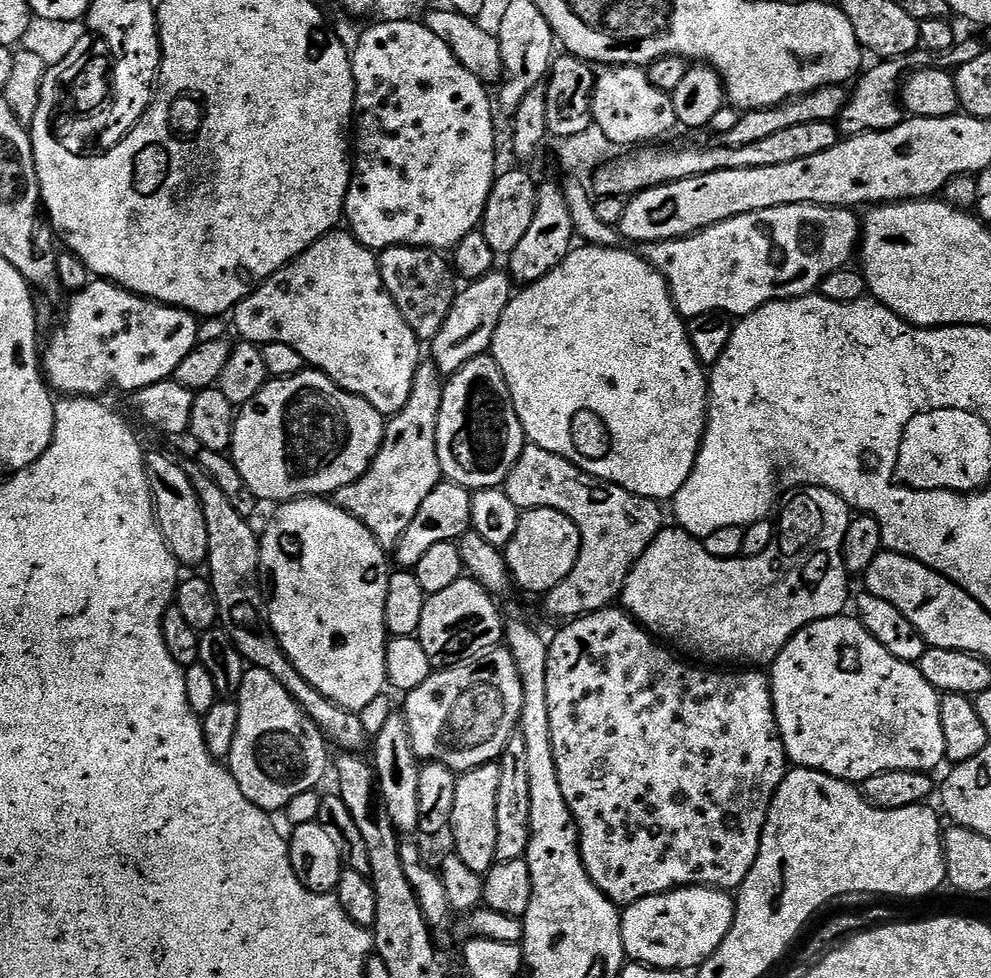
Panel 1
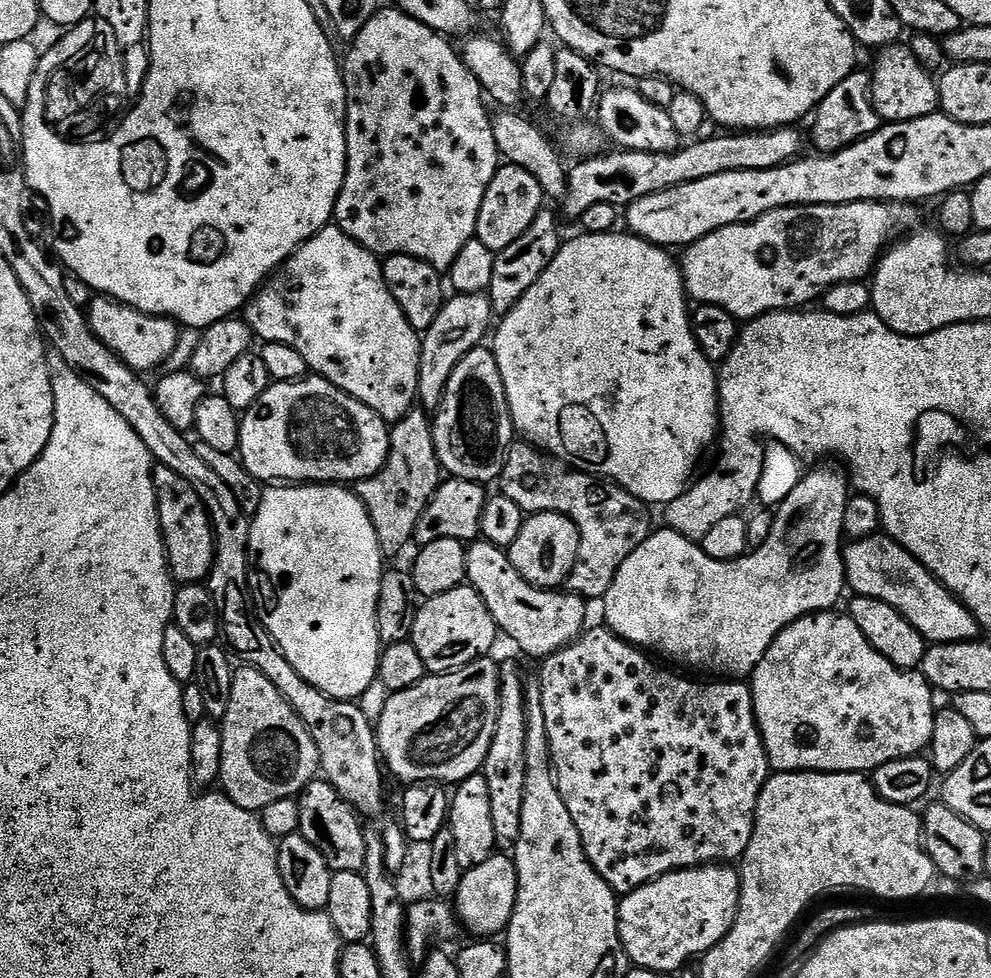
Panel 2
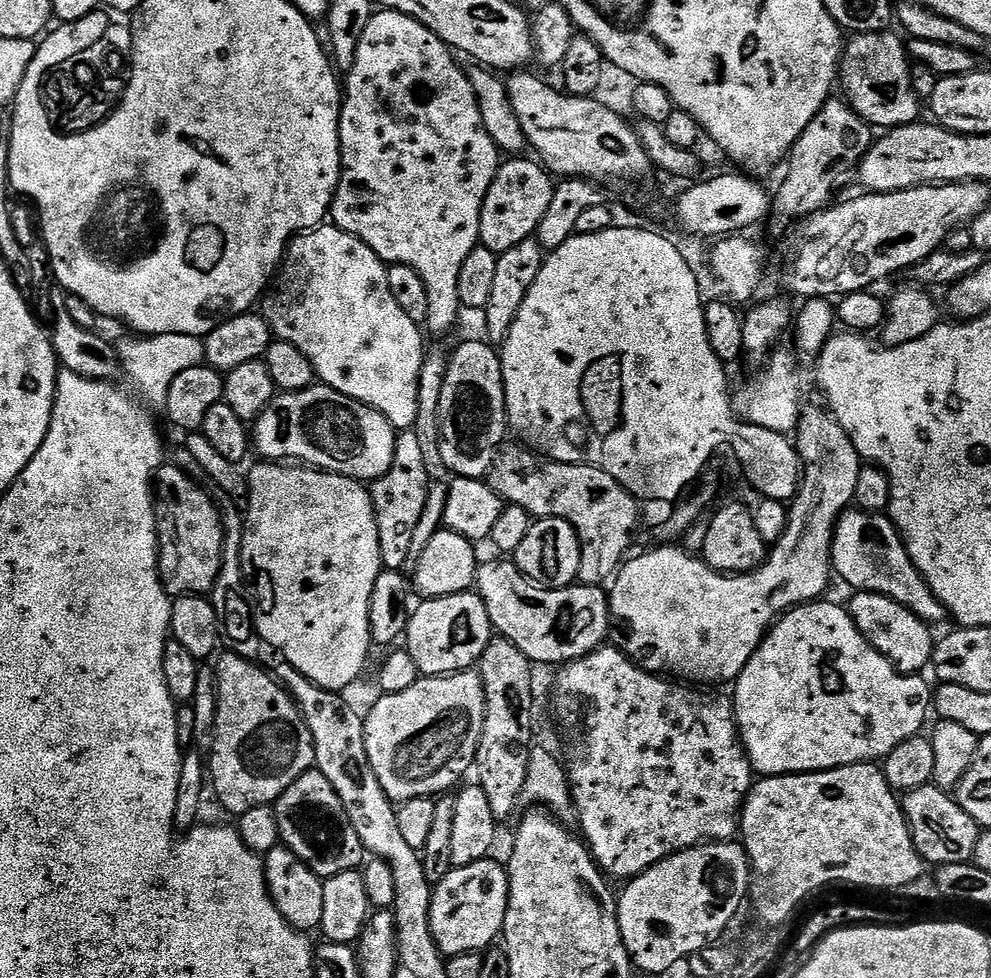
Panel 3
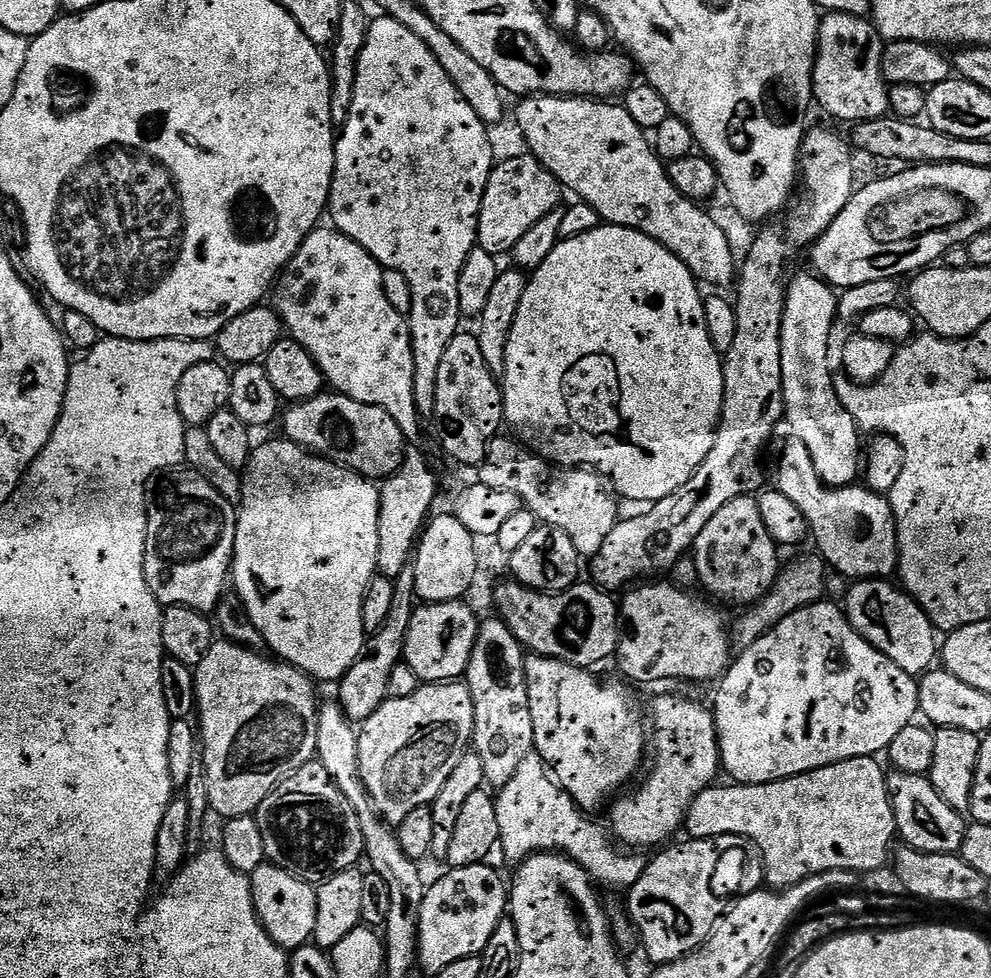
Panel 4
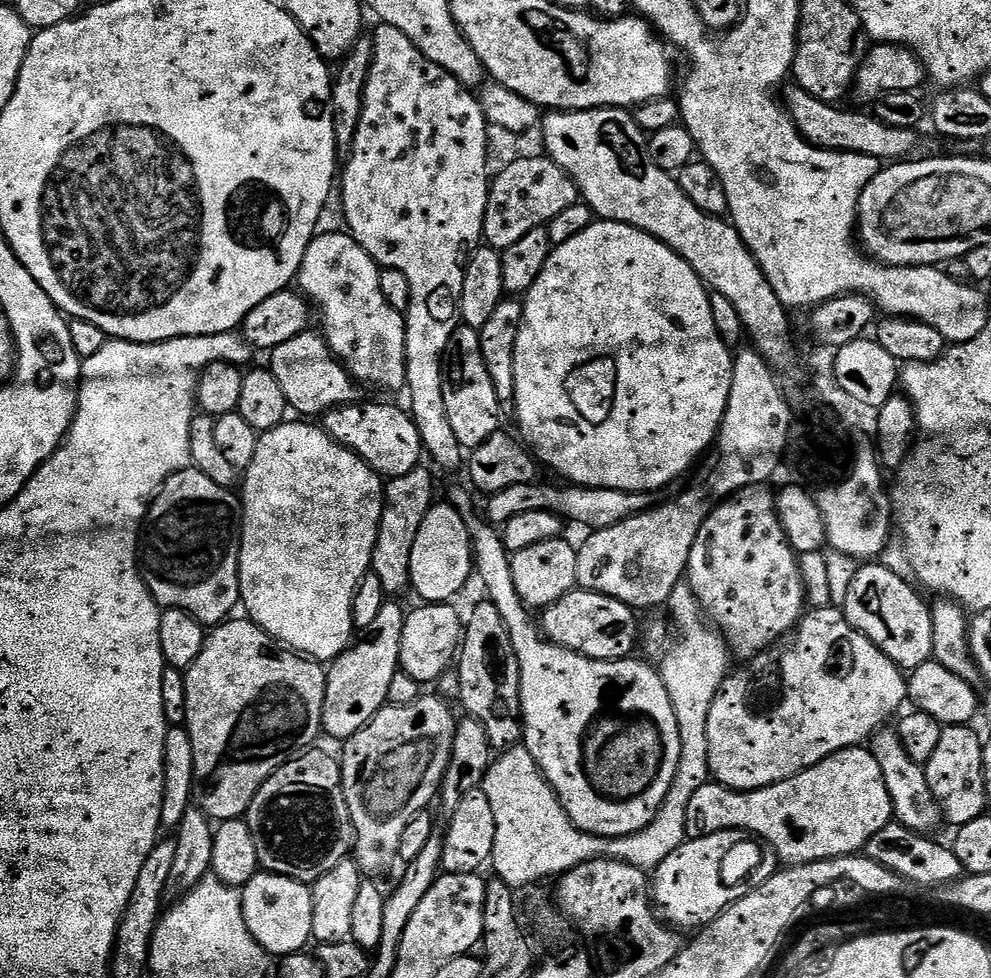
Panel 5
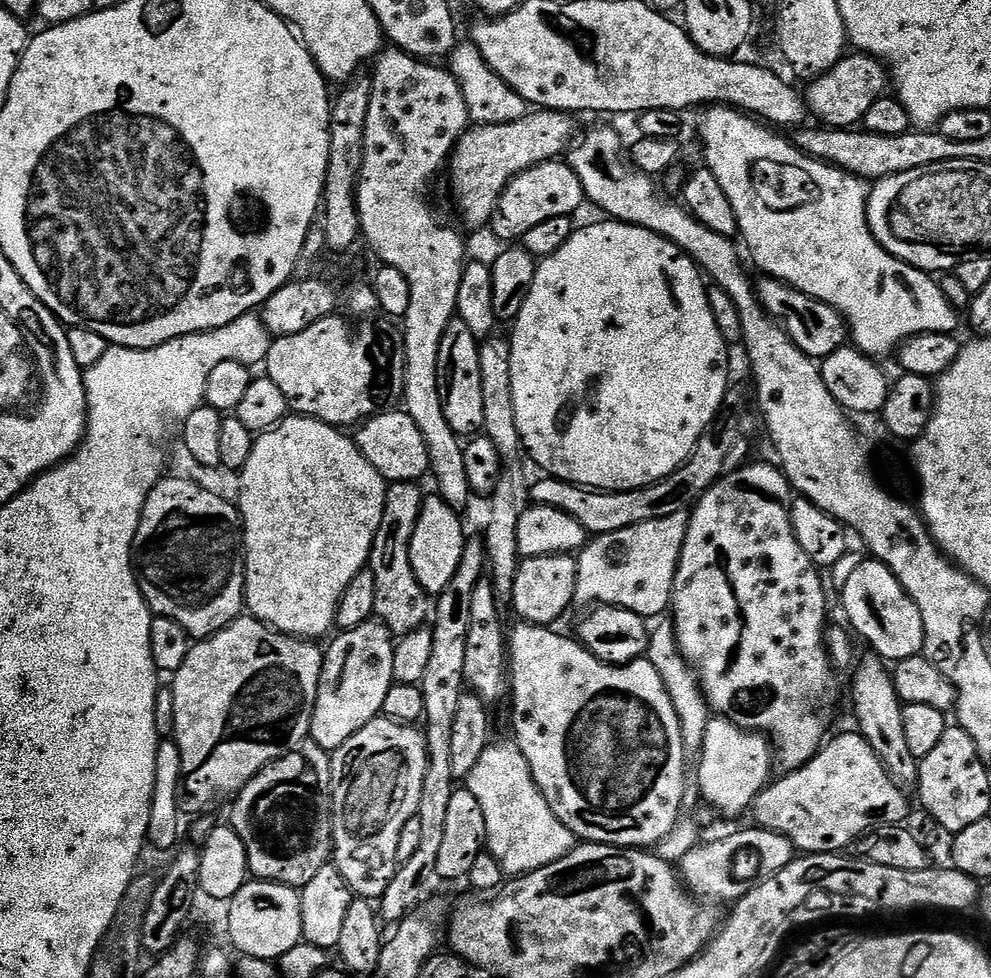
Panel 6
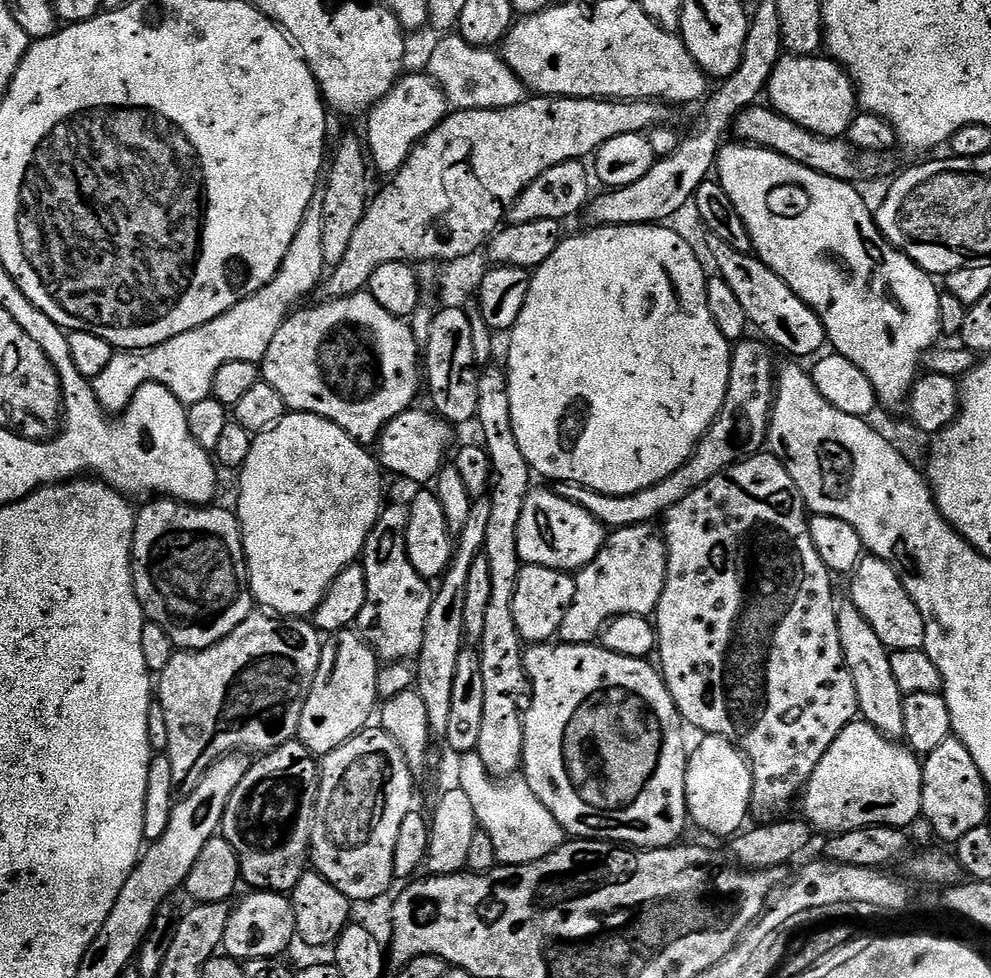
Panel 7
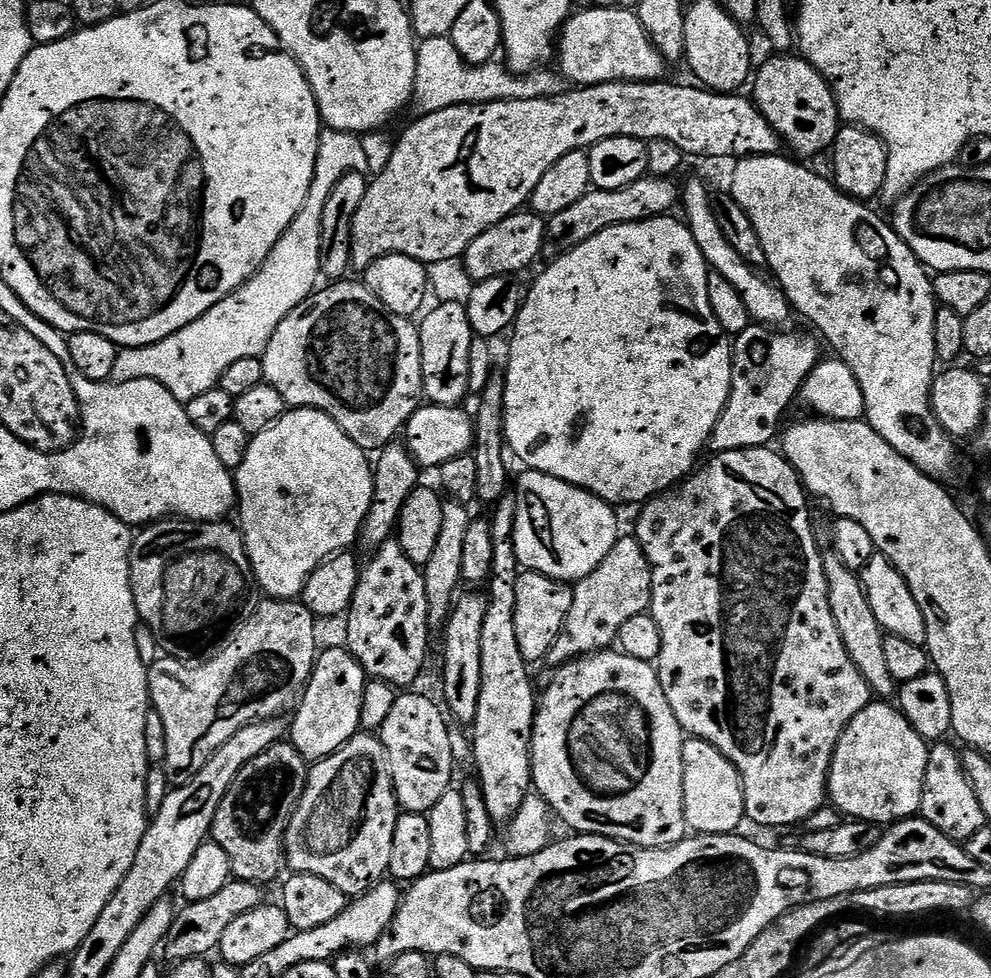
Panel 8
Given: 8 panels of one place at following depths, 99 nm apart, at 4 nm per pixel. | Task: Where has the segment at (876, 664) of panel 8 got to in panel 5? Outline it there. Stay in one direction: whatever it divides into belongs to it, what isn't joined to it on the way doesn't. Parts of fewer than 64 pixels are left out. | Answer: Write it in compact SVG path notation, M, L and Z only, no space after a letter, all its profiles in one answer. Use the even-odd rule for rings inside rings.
M884 726L874 733L870 741L870 750L874 754L874 762L878 762L878 767L882 770L882 778L890 794L895 823L906 826L912 832L935 833L935 828L942 824L942 817L936 799L930 794L924 769L914 762L914 758L910 758L910 754L906 754L906 746L902 746L899 731L892 729L891 732L890 729L891 727Z

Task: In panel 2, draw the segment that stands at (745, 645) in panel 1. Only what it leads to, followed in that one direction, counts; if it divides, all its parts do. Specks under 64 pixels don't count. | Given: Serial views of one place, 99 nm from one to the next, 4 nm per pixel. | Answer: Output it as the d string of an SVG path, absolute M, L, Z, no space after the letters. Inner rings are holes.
M816 468L801 478L775 509L770 538L736 560L710 558L697 541L686 539L673 528L664 526L661 532L653 531L618 566L618 574L614 574L614 582L610 582L610 590L606 590L602 601L603 623L626 643L657 657L665 656L684 668L709 672L712 678L743 681L751 677L758 662L766 658L766 650L770 650L774 638L786 626L803 616L835 609L840 595L846 592L844 519L850 484L845 473L840 472Z

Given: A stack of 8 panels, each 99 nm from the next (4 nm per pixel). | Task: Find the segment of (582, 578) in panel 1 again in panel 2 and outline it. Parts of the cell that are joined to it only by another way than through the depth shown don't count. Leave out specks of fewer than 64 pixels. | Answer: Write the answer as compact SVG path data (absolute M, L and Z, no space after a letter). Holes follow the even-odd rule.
M516 442L509 448L498 487L502 495L510 498L510 502L525 514L557 512L574 522L580 531L580 545L566 588L572 595L583 596L588 602L603 601L606 590L610 590L610 582L614 582L614 574L618 574L618 566L642 546L654 528L648 521L649 505L643 500L619 484L581 472L579 468L549 456L531 442Z

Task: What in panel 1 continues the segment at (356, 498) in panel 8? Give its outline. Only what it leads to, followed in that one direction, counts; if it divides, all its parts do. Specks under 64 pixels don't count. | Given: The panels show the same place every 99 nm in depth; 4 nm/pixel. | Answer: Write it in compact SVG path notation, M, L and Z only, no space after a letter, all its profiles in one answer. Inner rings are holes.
M305 496L299 500L289 500L281 503L280 508L276 512L276 517L265 526L264 532L260 536L260 570L261 573L272 583L272 597L269 595L266 600L266 611L268 613L268 624L274 630L274 634L278 638L278 642L282 646L282 650L290 658L290 662L294 662L294 666L298 670L298 674L302 674L302 678L306 678L306 682L310 682L310 686L314 686L314 690L318 690L330 702L334 702L338 706L348 708L357 714L363 713L363 708L368 708L380 696L380 691L385 691L388 683L388 675L386 674L386 646L390 639L388 629L384 626L384 615L386 614L386 590L388 589L388 577L390 575L390 567L388 568L388 560L385 549L380 547L380 543L370 534L370 530L366 530L366 526L362 526L362 522L358 522L358 518L354 518L345 508L341 508L339 504L328 498L317 498L314 496Z

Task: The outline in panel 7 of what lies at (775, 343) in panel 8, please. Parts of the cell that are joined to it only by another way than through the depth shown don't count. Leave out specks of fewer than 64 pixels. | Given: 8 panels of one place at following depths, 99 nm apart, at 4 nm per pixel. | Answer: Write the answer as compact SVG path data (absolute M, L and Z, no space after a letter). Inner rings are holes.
M745 338L733 347L730 382L722 410L716 415L716 421L712 423L708 433L697 442L690 459L681 468L674 470L670 478L646 490L638 490L625 496L607 496L581 484L561 483L558 488L560 496L573 500L594 514L608 530L635 524L652 524L659 521L664 513L670 510L670 506L678 506L678 502L682 502L686 494L694 494L698 486L710 482L714 474L726 470L740 460L745 460L747 456L757 455L765 447L768 438L768 421L772 418L777 373L774 368L772 372L773 349L763 339L752 339Z

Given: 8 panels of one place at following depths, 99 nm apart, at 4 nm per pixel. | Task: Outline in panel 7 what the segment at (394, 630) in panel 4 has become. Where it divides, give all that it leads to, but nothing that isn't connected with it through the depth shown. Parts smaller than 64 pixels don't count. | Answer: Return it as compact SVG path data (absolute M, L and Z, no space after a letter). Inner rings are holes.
M355 630L331 633L323 641L320 649L318 674L314 678L314 686L310 690L310 698L306 698L306 706L302 710L302 722L298 733L298 738L308 747L313 756L317 758L328 756L334 750L338 750L338 746L342 746L346 741L354 739L365 728L369 727L371 720L368 719L371 716L373 719L380 700L379 674L381 667L382 661L380 657L364 641L364 637Z

